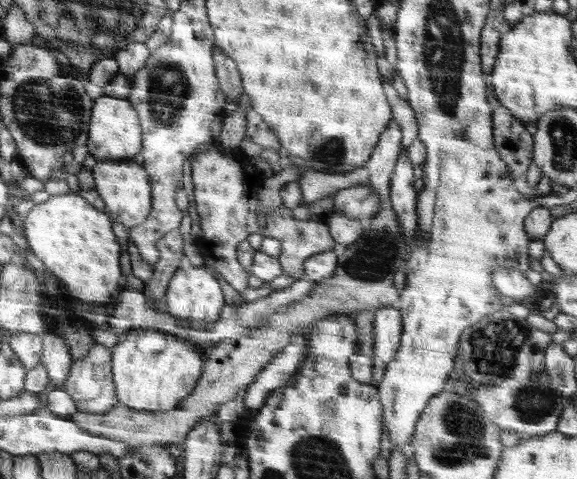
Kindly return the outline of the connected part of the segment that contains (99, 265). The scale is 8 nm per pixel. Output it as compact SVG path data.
M79 193L50 196L45 202L37 204L23 220L24 236L35 256L63 282L67 295L86 304L105 303L117 286L121 284L121 264L119 264L119 244L111 230L111 220L94 206L91 206Z

